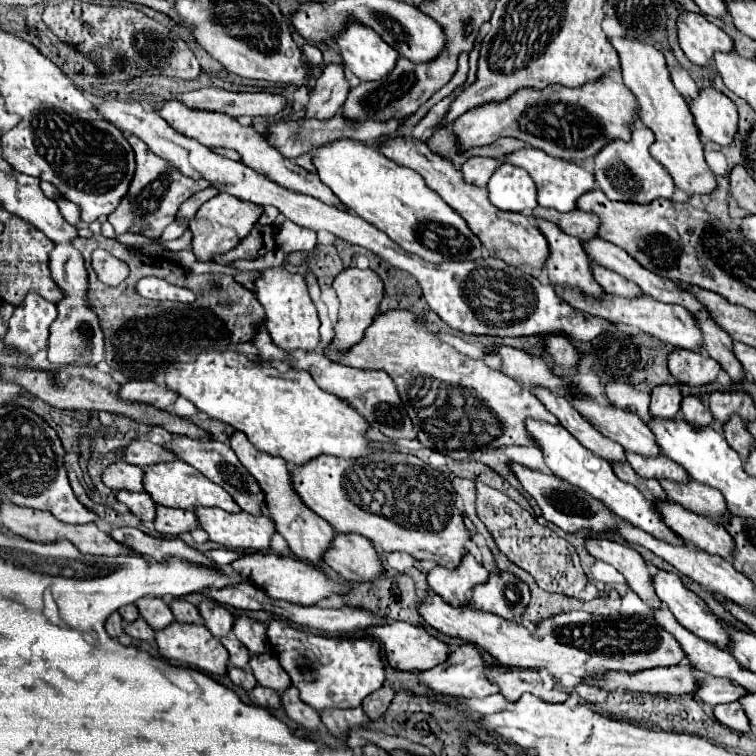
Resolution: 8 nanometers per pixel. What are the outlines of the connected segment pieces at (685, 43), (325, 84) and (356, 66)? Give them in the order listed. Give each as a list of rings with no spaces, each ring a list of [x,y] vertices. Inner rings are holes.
[[[681,14],[677,28],[681,50],[697,66],[711,66],[715,52],[733,52],[733,40],[701,14]]]
[[[329,64],[317,78],[315,86],[309,90],[309,102],[305,106],[305,118],[329,120],[341,110],[347,98],[349,84],[343,76],[343,66]]]
[[[347,20],[335,44],[339,46],[343,62],[359,80],[381,80],[391,72],[399,56],[373,28],[357,20]]]

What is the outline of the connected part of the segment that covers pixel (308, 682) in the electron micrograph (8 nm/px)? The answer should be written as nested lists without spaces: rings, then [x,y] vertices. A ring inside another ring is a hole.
[[[273,620],[267,628],[271,650],[289,674],[305,704],[323,712],[327,708],[357,708],[363,698],[379,690],[385,680],[379,642],[373,638],[325,638],[293,628],[283,620]]]

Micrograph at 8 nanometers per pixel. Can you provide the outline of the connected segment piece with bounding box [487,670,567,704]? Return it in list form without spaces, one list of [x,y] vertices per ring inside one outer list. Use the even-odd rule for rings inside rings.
[[[507,670],[507,672],[487,672],[487,678],[499,686],[499,692],[515,702],[519,700],[521,694],[531,692],[533,696],[541,698],[543,702],[565,702],[567,700],[567,692],[561,692],[557,688],[553,690],[545,690],[543,688],[543,680],[539,676],[539,672],[535,670]]]

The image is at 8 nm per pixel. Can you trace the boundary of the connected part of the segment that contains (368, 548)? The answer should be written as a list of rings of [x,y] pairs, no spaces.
[[[337,534],[323,560],[347,582],[375,582],[383,574],[373,542],[359,534]]]

